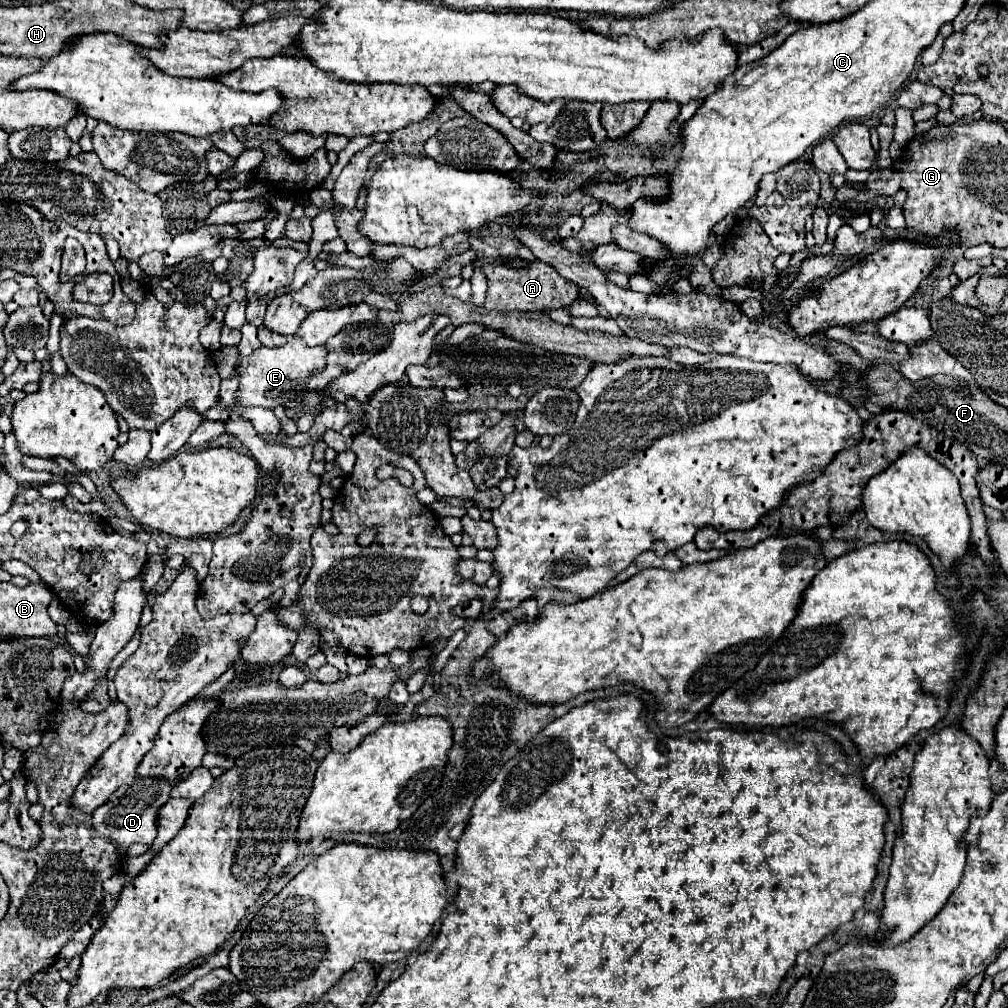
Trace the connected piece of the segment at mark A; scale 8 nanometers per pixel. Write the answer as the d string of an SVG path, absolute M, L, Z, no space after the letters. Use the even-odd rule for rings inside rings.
M533 262L527 264L521 270L509 268L509 266L495 266L495 264L483 264L481 272L487 276L487 292L485 292L485 310L497 310L497 312L539 312L543 308L561 308L565 304L571 304L579 296L579 286L575 282L563 280L549 262Z

